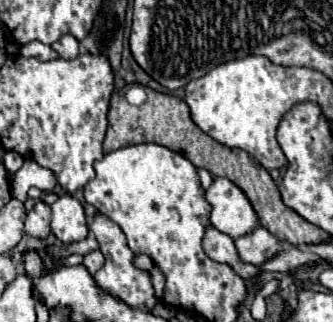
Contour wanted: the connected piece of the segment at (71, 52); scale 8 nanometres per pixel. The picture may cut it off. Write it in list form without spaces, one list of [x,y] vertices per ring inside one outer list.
[[[64,35],[60,41],[52,43],[52,49],[62,59],[74,59],[74,57],[78,57],[78,41],[72,35]]]

